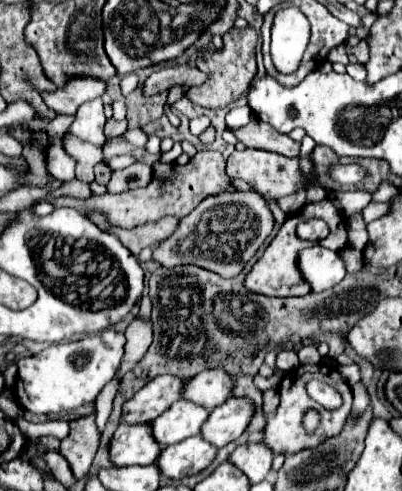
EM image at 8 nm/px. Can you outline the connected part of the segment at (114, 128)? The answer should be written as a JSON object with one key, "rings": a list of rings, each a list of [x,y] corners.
{"rings":[[[108,119],[108,121],[106,121],[106,127],[104,127],[104,135],[106,135],[108,139],[120,137],[120,135],[124,135],[124,131],[127,130],[127,125],[128,122],[126,119]]]}

